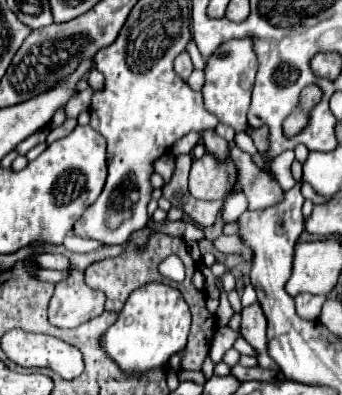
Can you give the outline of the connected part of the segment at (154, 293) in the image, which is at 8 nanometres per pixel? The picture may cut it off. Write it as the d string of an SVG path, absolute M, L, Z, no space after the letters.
M148 282L128 296L116 324L102 336L102 348L122 370L142 374L152 368L164 368L168 358L186 346L188 330L190 310L182 294L168 284Z

